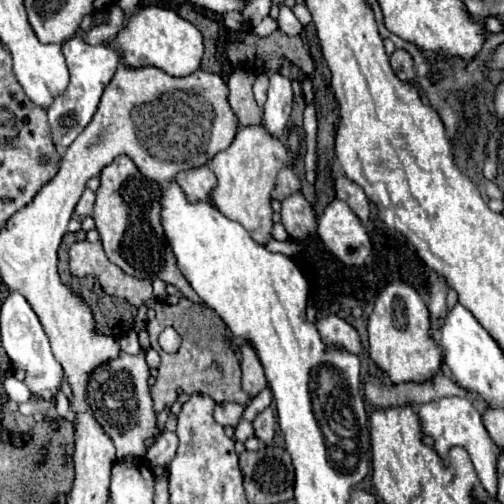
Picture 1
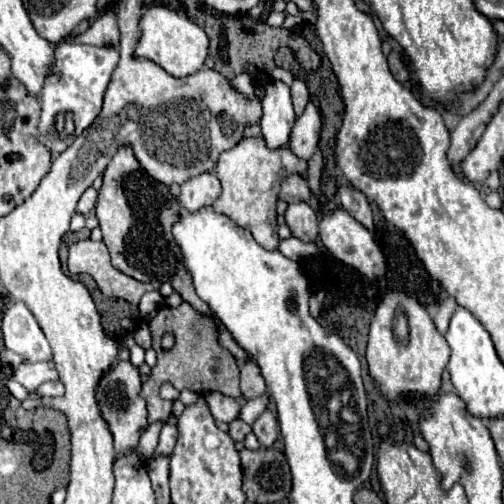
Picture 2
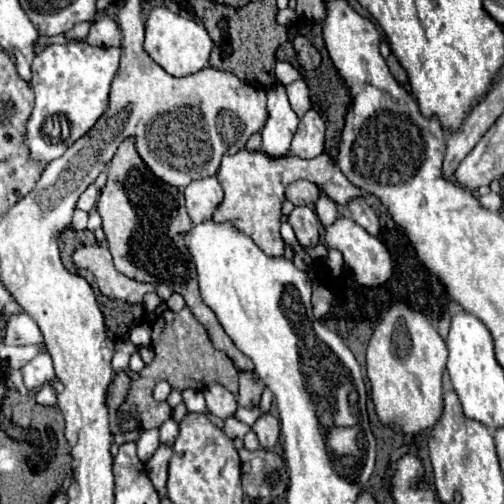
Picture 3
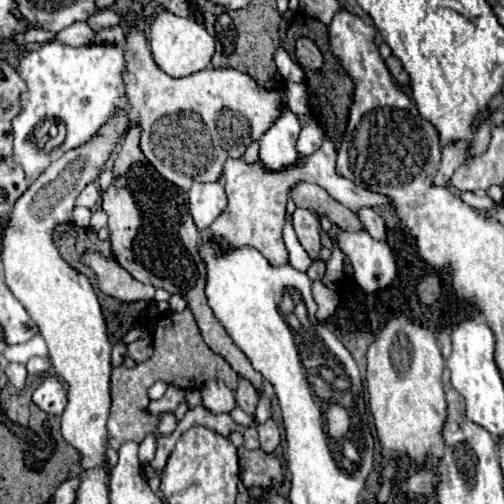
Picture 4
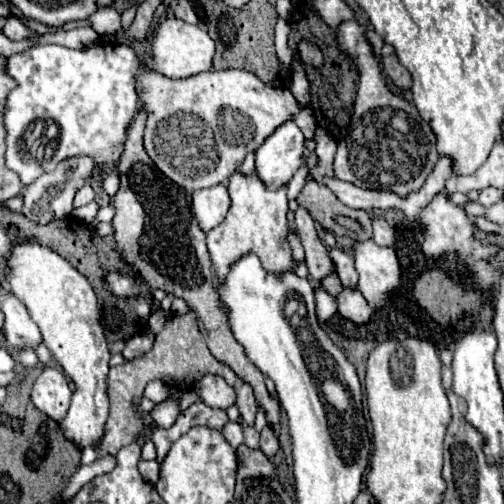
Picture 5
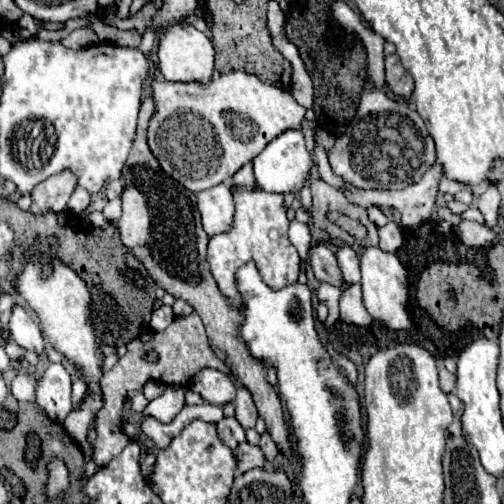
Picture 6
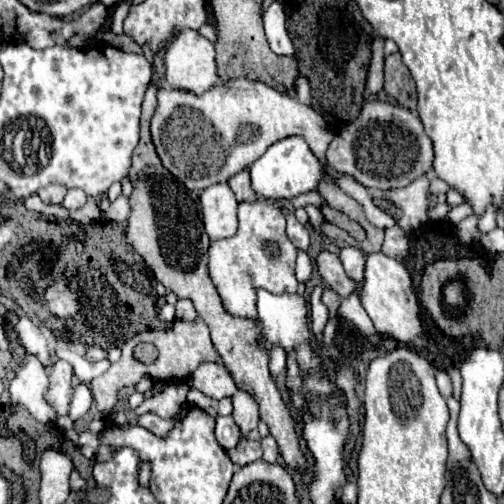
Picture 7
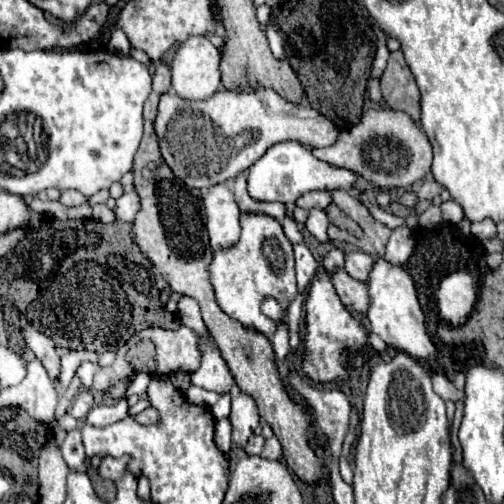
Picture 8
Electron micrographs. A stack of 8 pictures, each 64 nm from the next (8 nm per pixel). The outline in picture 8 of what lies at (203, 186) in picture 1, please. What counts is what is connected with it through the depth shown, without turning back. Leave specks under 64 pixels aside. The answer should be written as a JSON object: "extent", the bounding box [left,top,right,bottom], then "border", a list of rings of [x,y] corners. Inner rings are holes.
{"extent":[203,184,240,248],"border":[[[226,184],[212,186],[203,198],[205,228],[212,248],[228,248],[240,238],[240,210]]]}

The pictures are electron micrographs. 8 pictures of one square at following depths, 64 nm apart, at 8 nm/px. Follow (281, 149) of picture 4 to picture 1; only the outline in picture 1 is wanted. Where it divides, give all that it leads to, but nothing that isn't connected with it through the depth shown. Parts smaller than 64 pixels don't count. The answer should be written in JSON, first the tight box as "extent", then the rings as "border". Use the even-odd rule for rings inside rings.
{"extent":[262,72,292,136],"border":[[[274,72],[270,76],[270,86],[268,86],[268,100],[264,104],[264,116],[262,122],[266,130],[272,136],[282,136],[288,128],[290,122],[290,112],[292,112],[292,86],[286,76],[280,72]]]}

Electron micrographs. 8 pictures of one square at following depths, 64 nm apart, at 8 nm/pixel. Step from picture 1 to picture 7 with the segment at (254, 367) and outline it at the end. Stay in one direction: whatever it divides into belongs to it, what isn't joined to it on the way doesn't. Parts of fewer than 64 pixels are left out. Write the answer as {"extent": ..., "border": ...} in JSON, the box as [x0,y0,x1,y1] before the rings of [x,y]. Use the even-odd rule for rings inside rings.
{"extent":[232,390,258,436],"border":[[[238,390],[234,396],[232,396],[232,402],[234,402],[234,412],[232,412],[232,418],[236,420],[236,424],[240,426],[242,434],[246,436],[252,428],[258,426],[258,404],[256,400],[244,392],[244,390]]]}

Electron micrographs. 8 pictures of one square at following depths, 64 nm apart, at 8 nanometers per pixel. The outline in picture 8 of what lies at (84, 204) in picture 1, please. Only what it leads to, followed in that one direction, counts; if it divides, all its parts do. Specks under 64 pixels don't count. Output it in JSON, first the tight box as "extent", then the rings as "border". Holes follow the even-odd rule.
{"extent":[60,190,86,206],"border":[[[64,190],[62,196],[60,196],[60,202],[64,206],[80,206],[80,204],[86,202],[86,196],[80,194],[80,192],[76,192],[76,190]]]}

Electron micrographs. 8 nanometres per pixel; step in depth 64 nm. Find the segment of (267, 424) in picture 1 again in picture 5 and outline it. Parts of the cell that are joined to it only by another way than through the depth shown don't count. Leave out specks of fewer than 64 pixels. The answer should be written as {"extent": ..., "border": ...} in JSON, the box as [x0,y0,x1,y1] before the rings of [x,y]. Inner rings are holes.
{"extent":[260,424,278,458],"border":[[[268,424],[268,426],[264,426],[264,430],[260,432],[260,450],[268,456],[268,458],[272,458],[276,452],[278,452],[278,436],[274,434],[274,430],[272,430],[272,426]]]}

